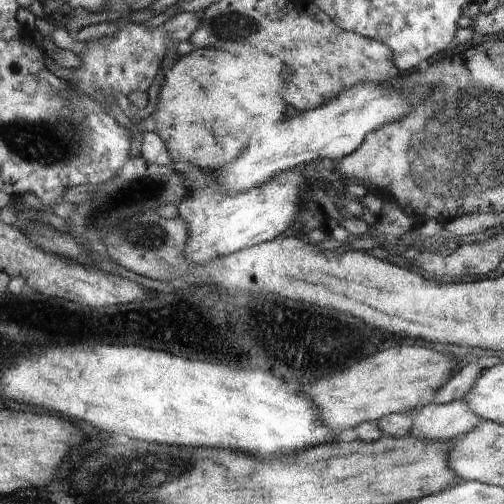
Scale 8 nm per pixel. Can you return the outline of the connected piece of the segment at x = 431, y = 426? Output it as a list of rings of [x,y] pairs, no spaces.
[[[452,400],[448,404],[434,404],[423,406],[417,410],[413,415],[413,436],[418,436],[422,440],[442,440],[451,441],[460,434],[468,434],[472,432],[478,424],[482,424],[484,418],[474,414],[468,406],[466,406],[466,400]]]

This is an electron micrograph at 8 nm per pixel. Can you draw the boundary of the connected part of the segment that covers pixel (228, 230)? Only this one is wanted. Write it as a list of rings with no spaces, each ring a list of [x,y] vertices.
[[[186,160],[171,161],[172,168],[182,174],[182,180],[186,180],[190,186],[190,194],[178,203],[177,207],[180,218],[188,226],[188,244],[184,248],[186,260],[194,262],[197,266],[216,260],[220,256],[236,253],[246,246],[274,240],[292,224],[292,218],[296,218],[298,214],[300,186],[304,182],[300,172],[286,170],[286,174],[279,173],[277,177],[260,186],[230,192],[230,196],[226,196],[226,192],[220,190],[208,170],[198,168]]]

